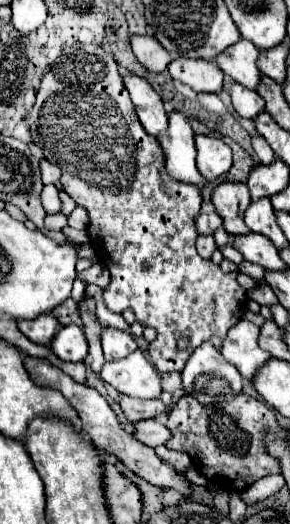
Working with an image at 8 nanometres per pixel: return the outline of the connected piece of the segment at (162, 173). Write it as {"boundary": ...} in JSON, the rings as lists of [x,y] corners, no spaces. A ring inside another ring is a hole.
{"boundary":[[[93,42],[85,46],[63,46],[63,54],[41,78],[35,106],[25,116],[31,130],[31,140],[41,148],[49,162],[63,170],[63,190],[89,212],[91,246],[111,274],[111,282],[103,290],[107,308],[117,314],[131,308],[143,326],[155,328],[157,338],[149,344],[151,362],[161,374],[173,370],[181,372],[191,352],[203,342],[209,340],[221,348],[227,330],[239,320],[235,312],[245,306],[245,290],[237,284],[235,272],[225,274],[217,264],[203,260],[195,250],[195,240],[199,236],[195,230],[195,216],[199,214],[203,202],[201,188],[187,182],[175,182],[167,174],[163,166],[163,148],[157,138],[145,134],[121,82],[119,66],[113,54]],[[63,80],[67,82],[67,114],[63,114],[63,126],[57,126],[63,112]],[[49,148],[57,148],[55,154],[49,154]],[[179,338],[189,340],[185,350],[177,348]]]}

